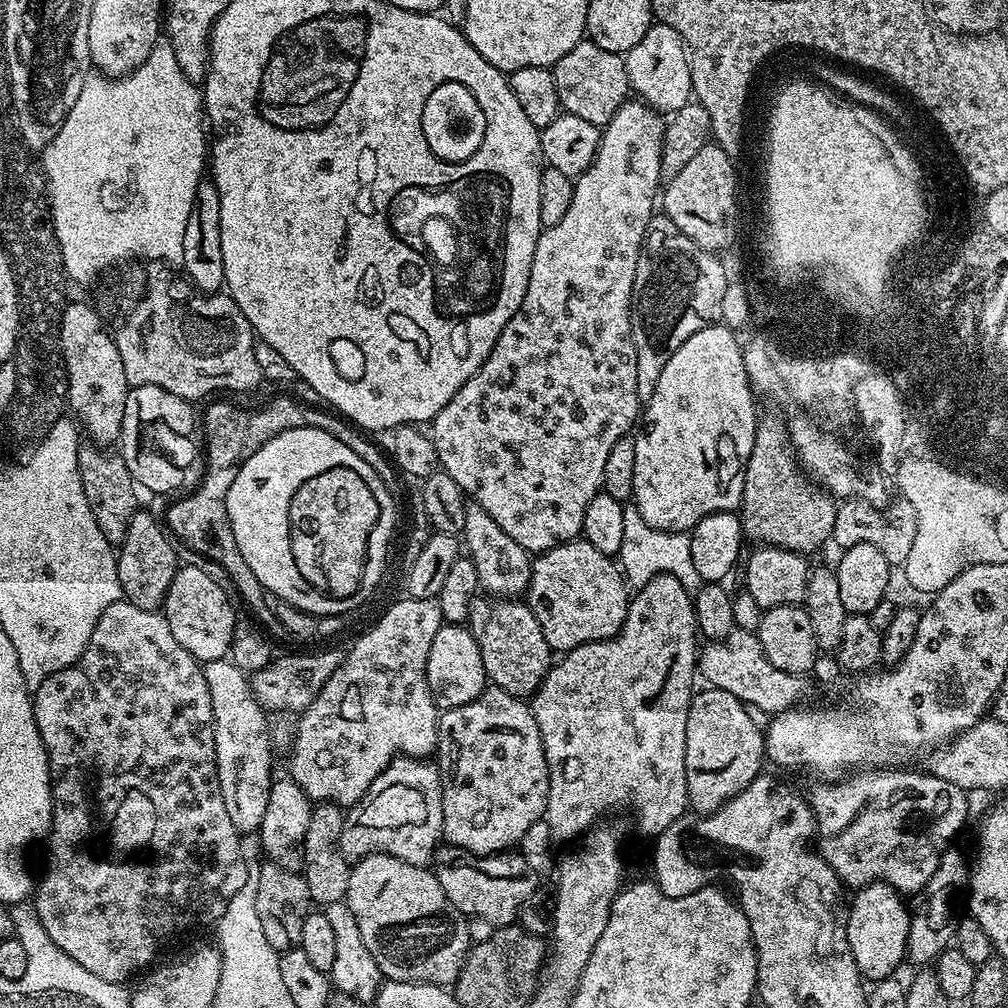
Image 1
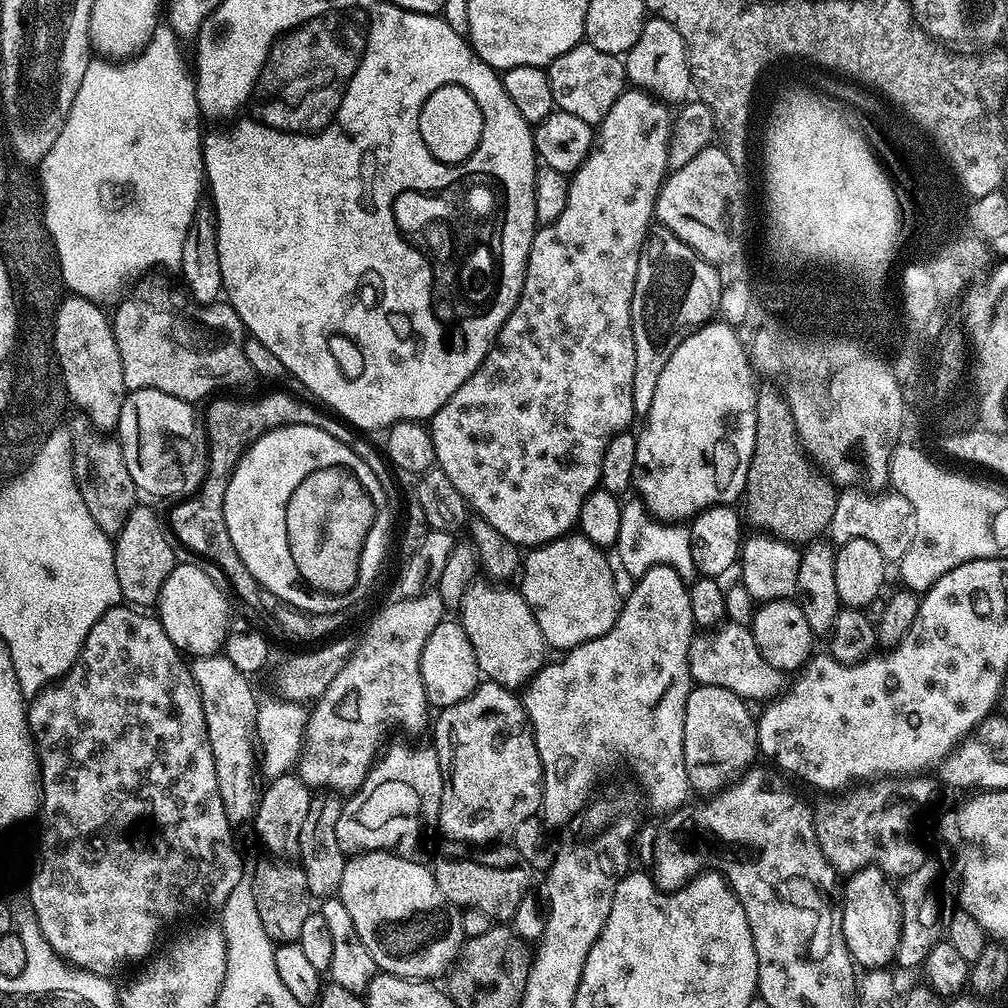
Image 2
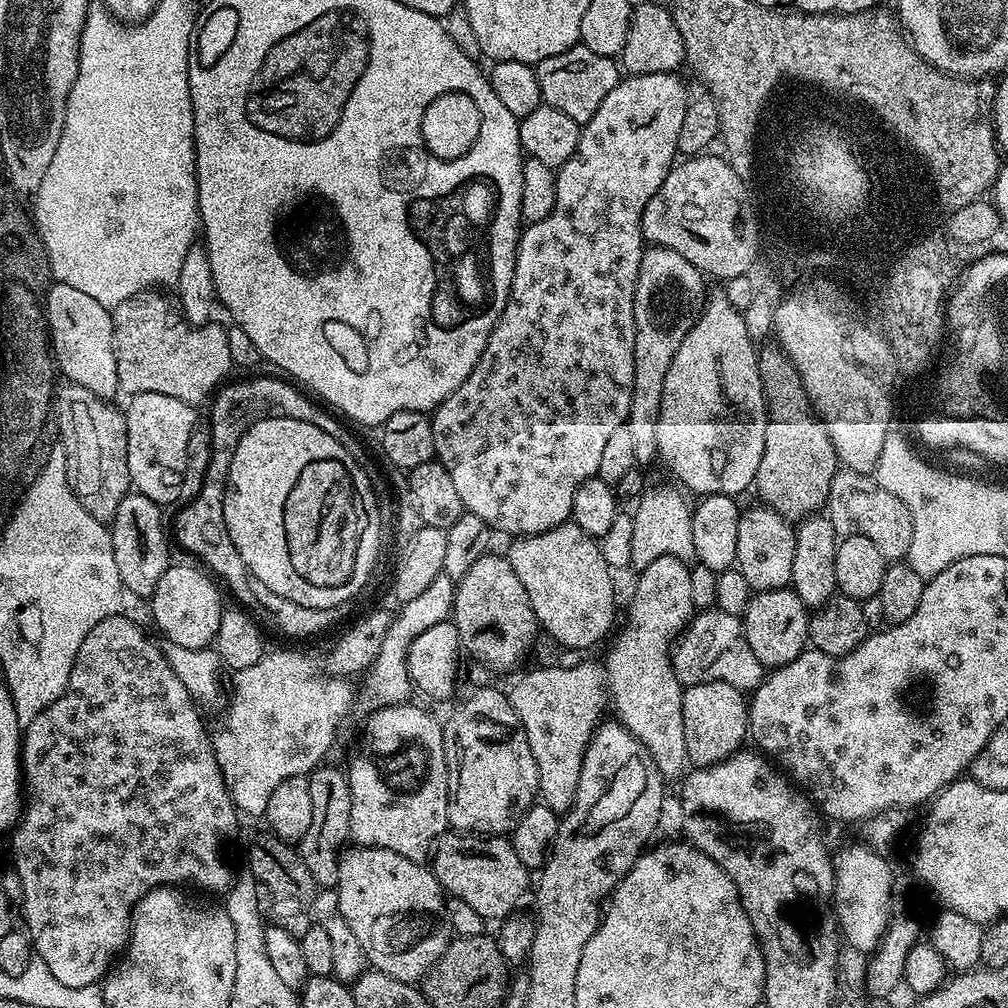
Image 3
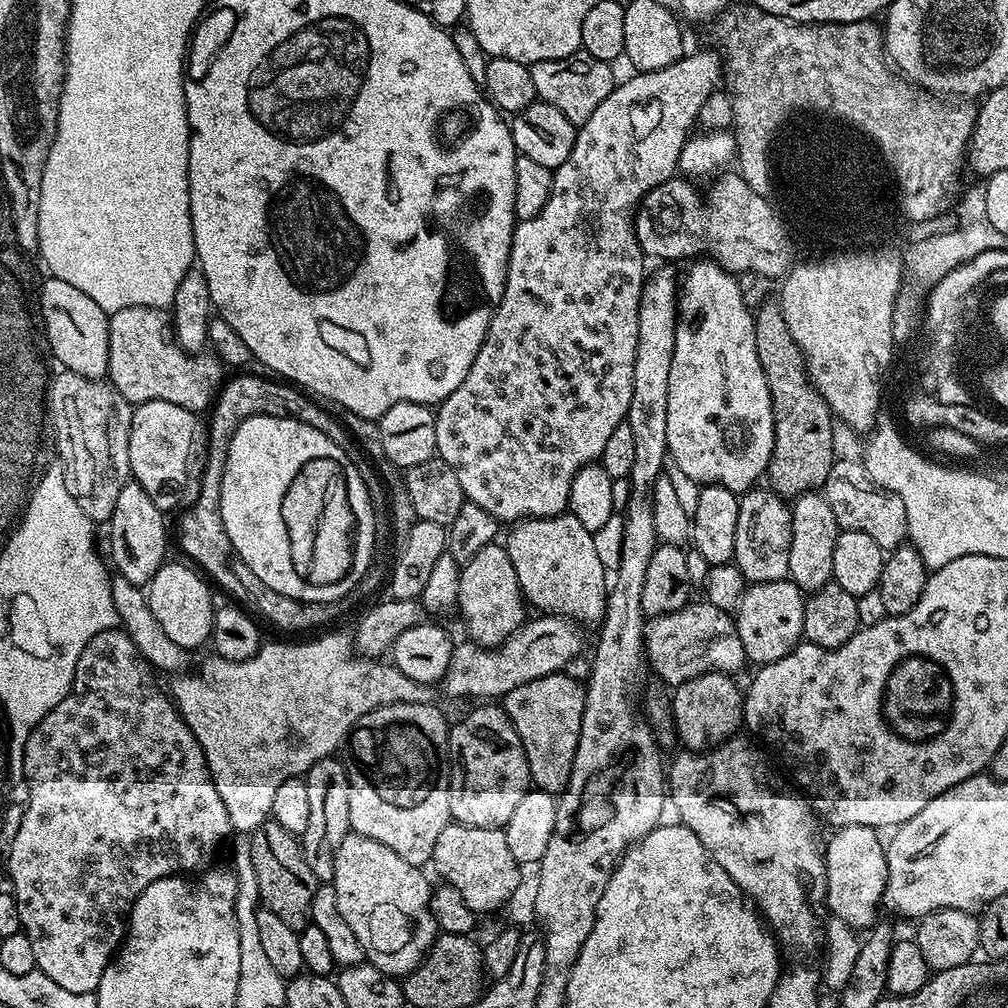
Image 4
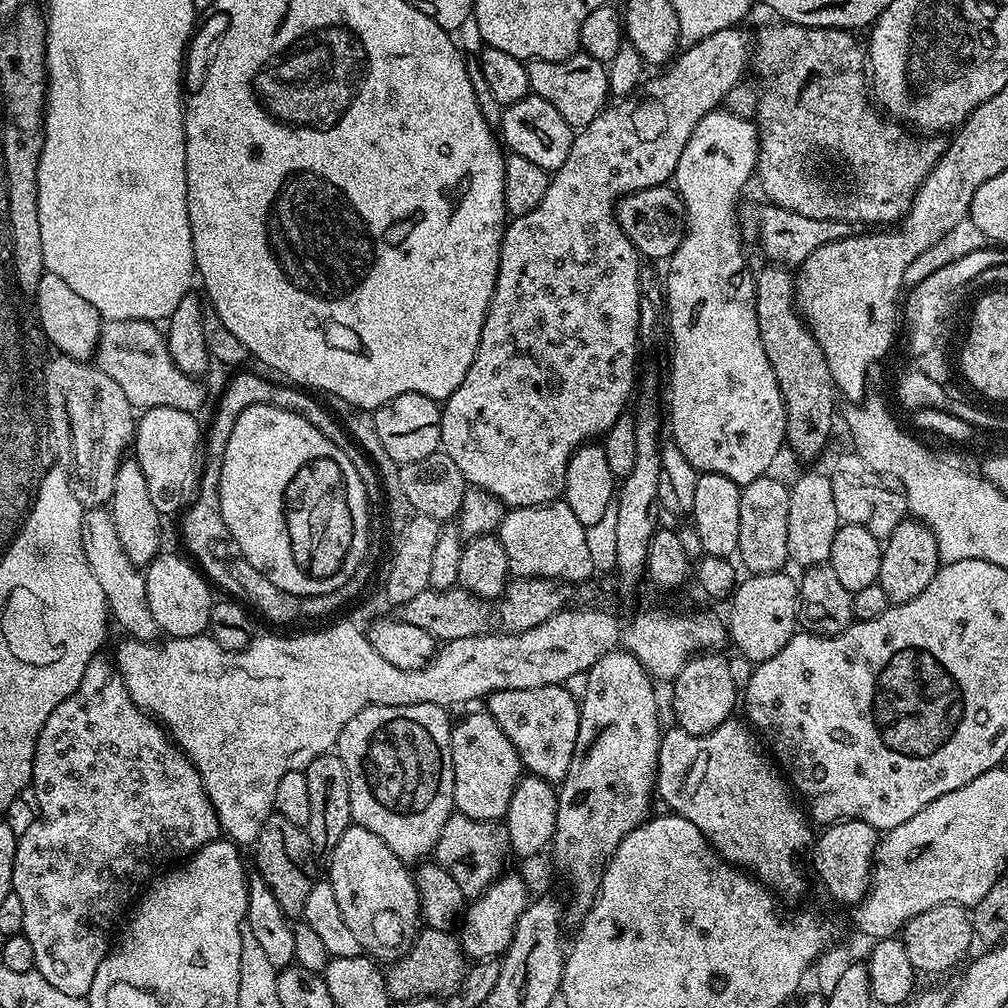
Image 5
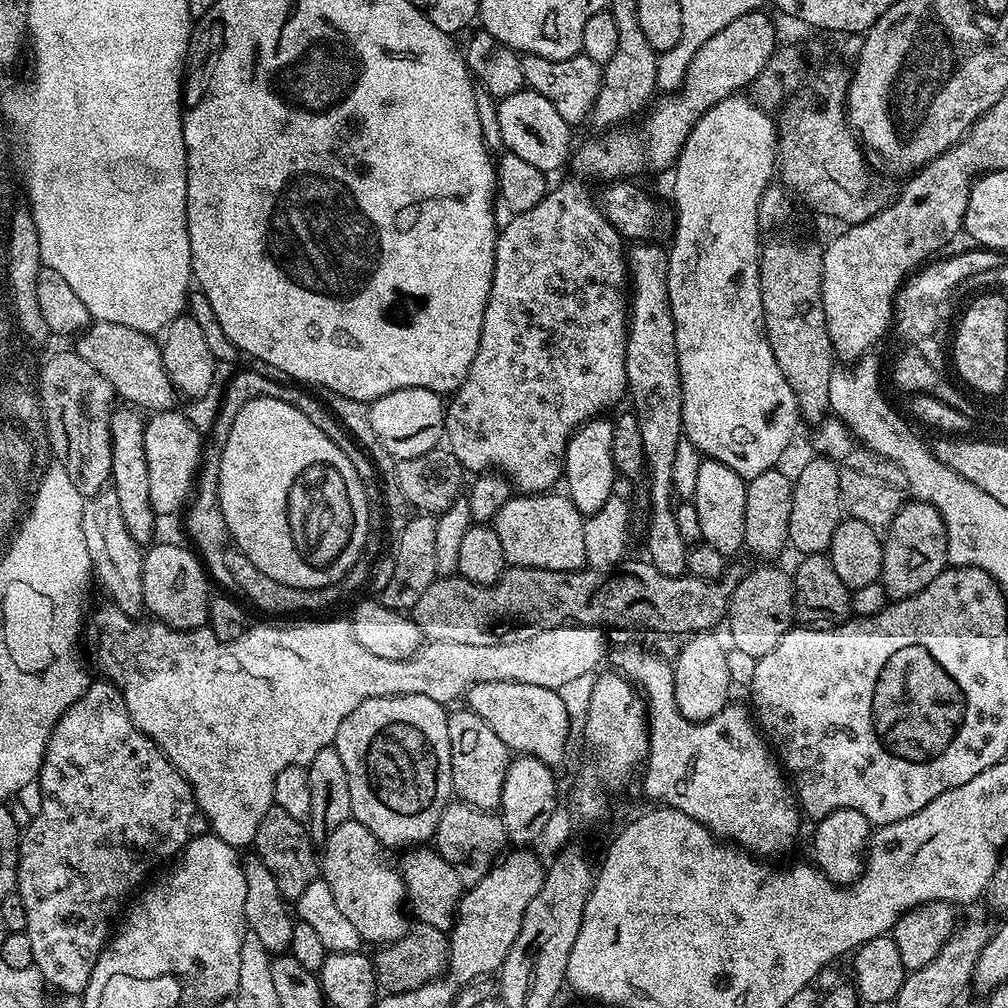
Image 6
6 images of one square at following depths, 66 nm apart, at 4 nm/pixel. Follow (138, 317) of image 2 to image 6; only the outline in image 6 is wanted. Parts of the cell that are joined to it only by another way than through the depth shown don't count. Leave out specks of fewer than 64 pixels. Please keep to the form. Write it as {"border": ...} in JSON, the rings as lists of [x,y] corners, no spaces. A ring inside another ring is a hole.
{"border":[[[98,320],[89,323],[88,327],[79,333],[77,340],[80,341],[74,344],[75,352],[90,362],[90,365],[110,382],[115,395],[121,401],[148,414],[167,412],[177,407],[178,393],[172,387],[164,369],[160,344],[152,341],[155,339],[149,333],[130,330],[130,326],[118,326],[118,322]]]}

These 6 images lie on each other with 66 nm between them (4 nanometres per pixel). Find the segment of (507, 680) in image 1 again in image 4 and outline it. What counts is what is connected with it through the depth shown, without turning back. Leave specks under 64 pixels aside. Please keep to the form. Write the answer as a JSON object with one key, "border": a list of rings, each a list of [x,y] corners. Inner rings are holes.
{"border":[[[493,542],[482,546],[482,550],[474,554],[474,558],[463,564],[460,570],[456,604],[458,609],[460,608],[461,618],[464,619],[464,628],[468,631],[467,639],[471,643],[481,644],[483,648],[497,648],[499,644],[506,643],[508,637],[513,636],[526,623],[524,593],[520,591],[518,578],[514,574],[514,562],[510,562],[510,554],[503,543]]]}

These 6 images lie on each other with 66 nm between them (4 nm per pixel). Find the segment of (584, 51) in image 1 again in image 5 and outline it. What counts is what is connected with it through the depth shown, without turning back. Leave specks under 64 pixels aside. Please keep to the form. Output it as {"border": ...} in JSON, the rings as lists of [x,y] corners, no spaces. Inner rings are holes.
{"border":[[[583,51],[568,56],[565,60],[530,60],[527,61],[530,89],[541,96],[574,130],[584,128],[598,114],[603,112],[610,100],[608,91],[608,69],[602,61],[595,60]]]}

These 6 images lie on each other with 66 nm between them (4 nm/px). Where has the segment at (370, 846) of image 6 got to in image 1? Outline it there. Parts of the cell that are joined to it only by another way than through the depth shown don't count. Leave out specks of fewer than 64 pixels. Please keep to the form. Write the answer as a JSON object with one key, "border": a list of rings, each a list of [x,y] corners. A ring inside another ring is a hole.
{"border":[[[373,852],[351,865],[346,902],[358,922],[362,942],[366,942],[370,954],[374,954],[374,962],[378,962],[381,977],[415,984],[455,985],[470,947],[468,920],[463,912],[459,912],[448,901],[435,871],[427,867],[410,866],[410,862]]]}

